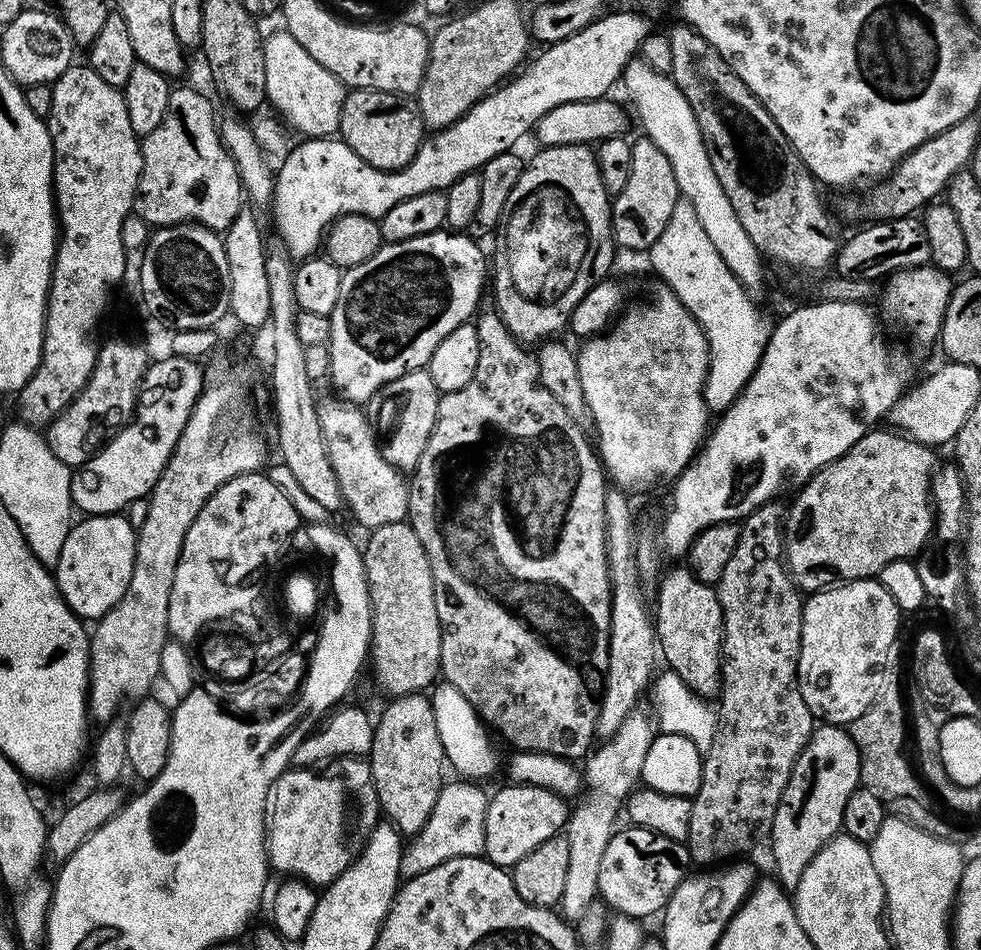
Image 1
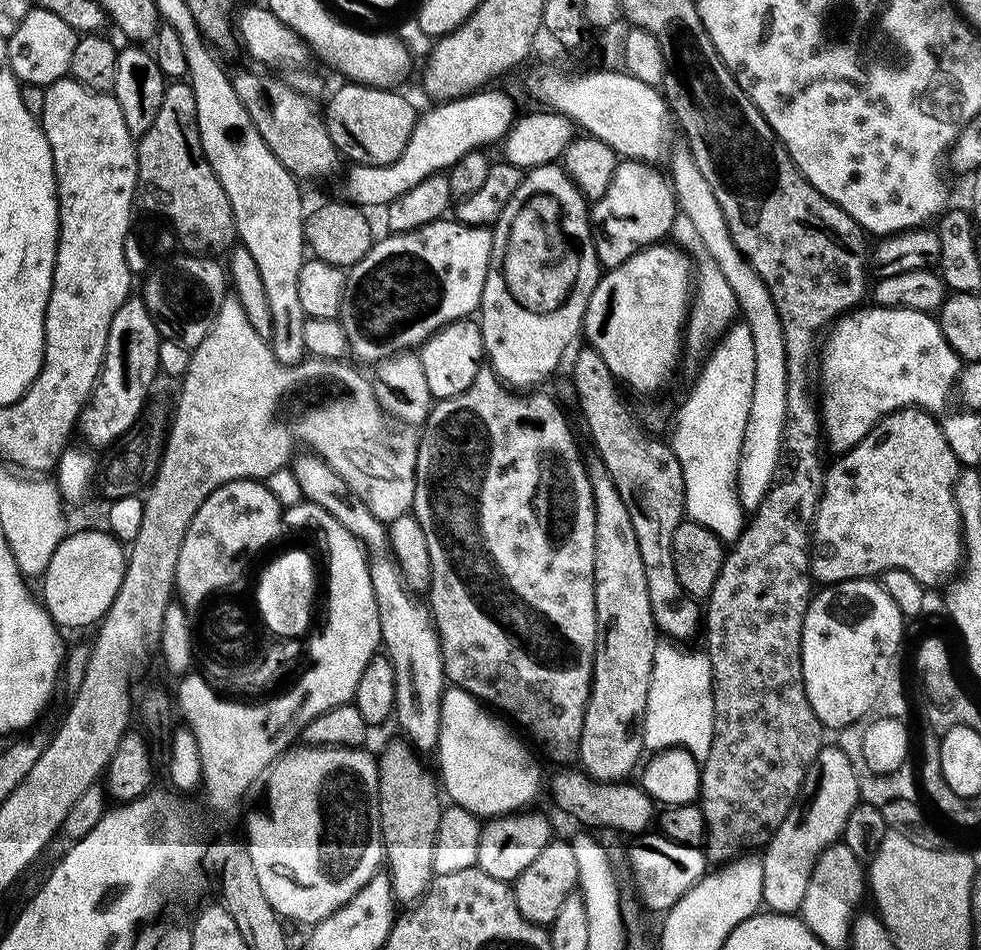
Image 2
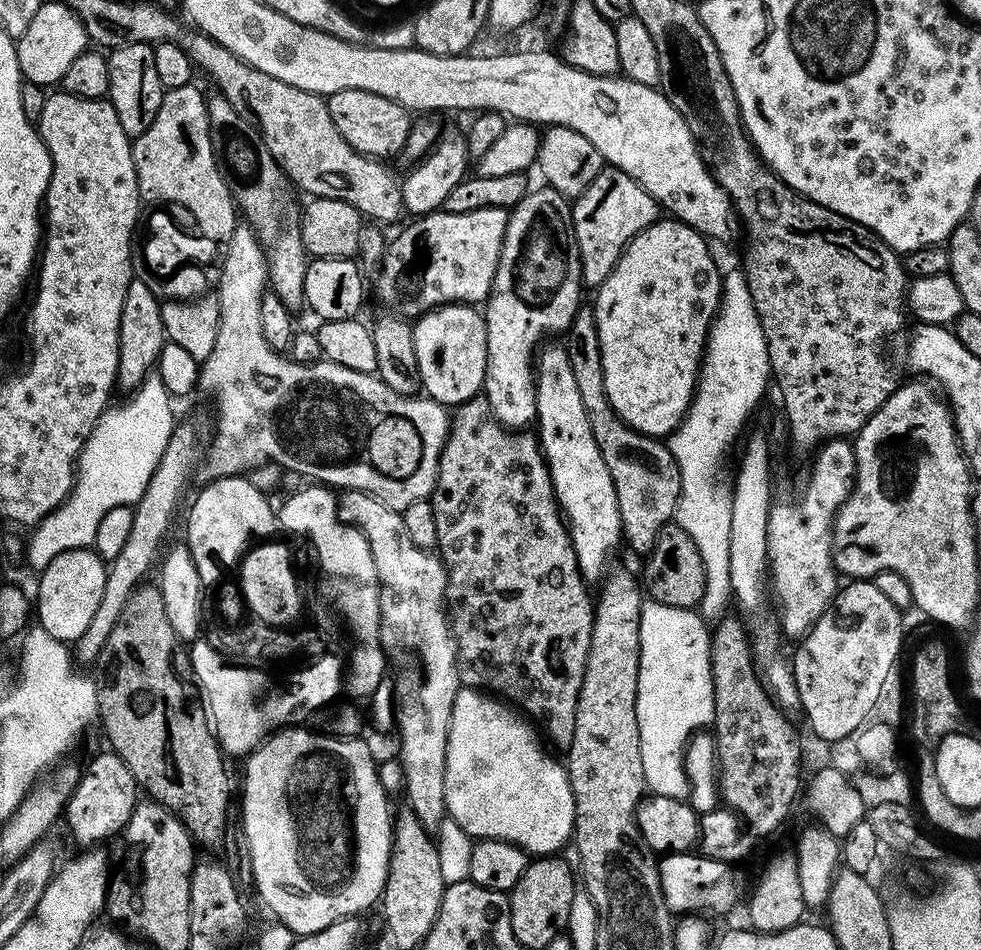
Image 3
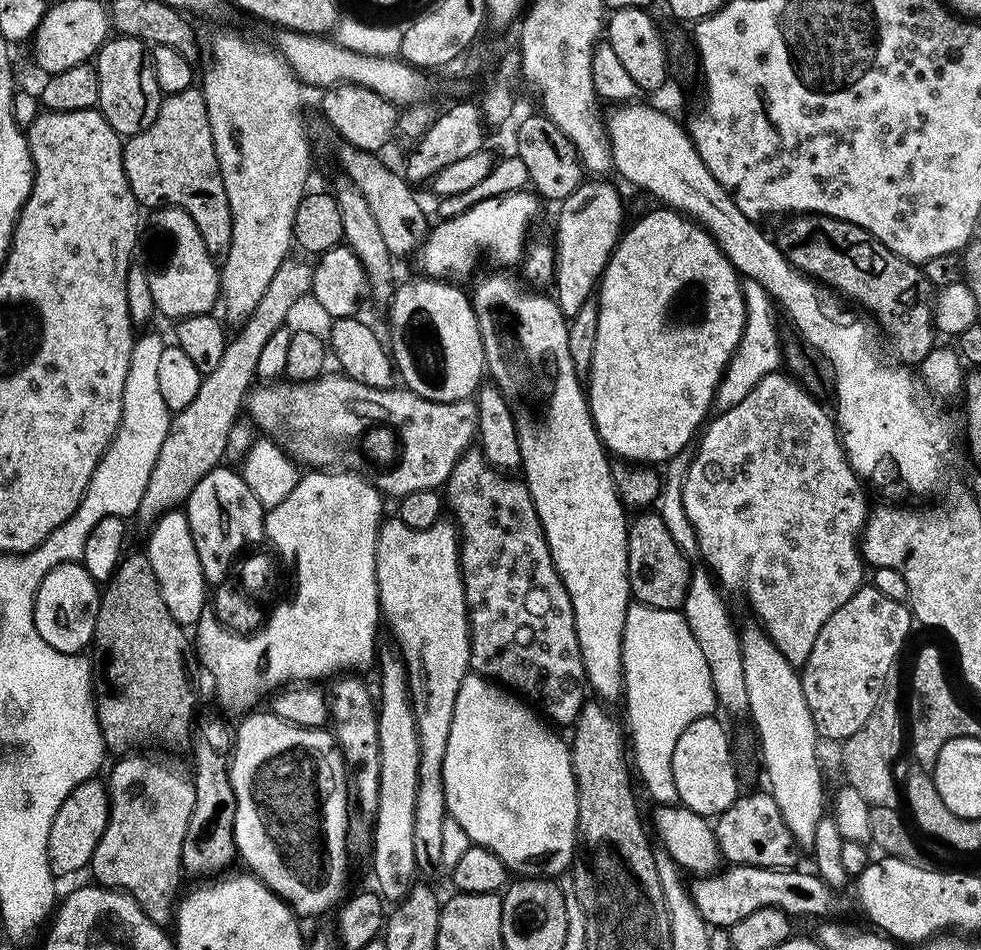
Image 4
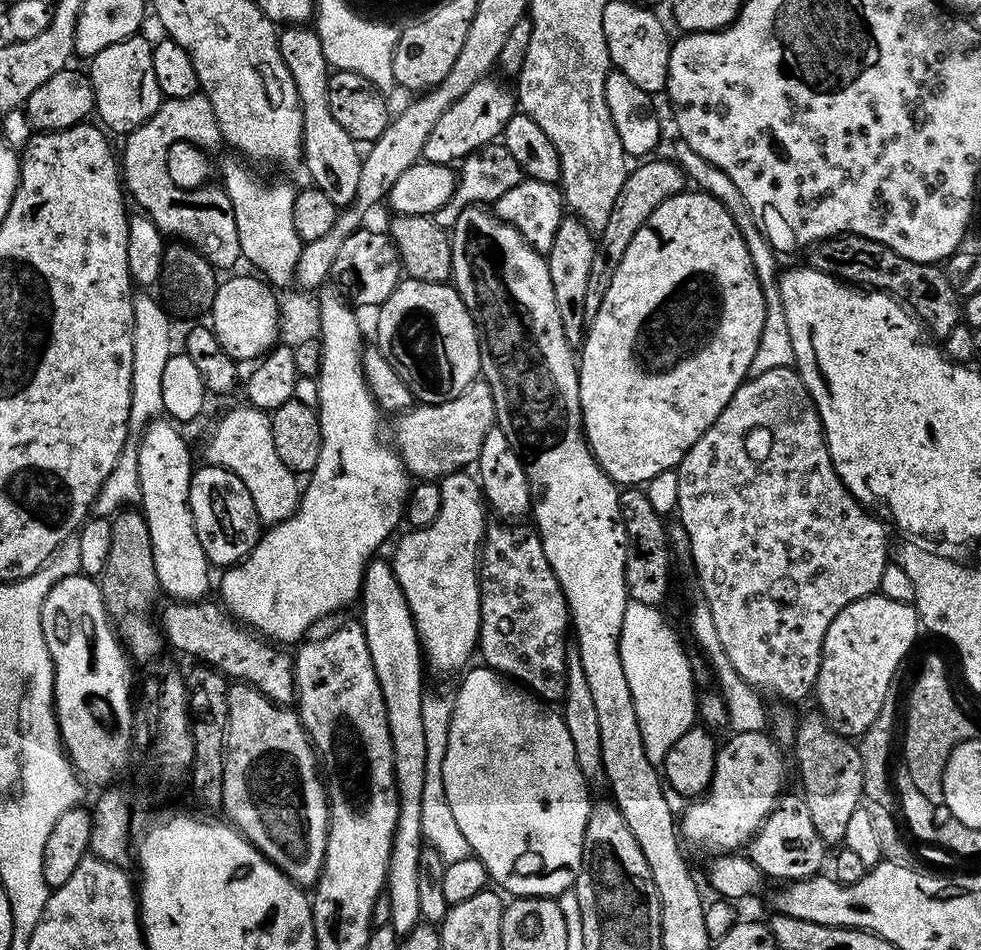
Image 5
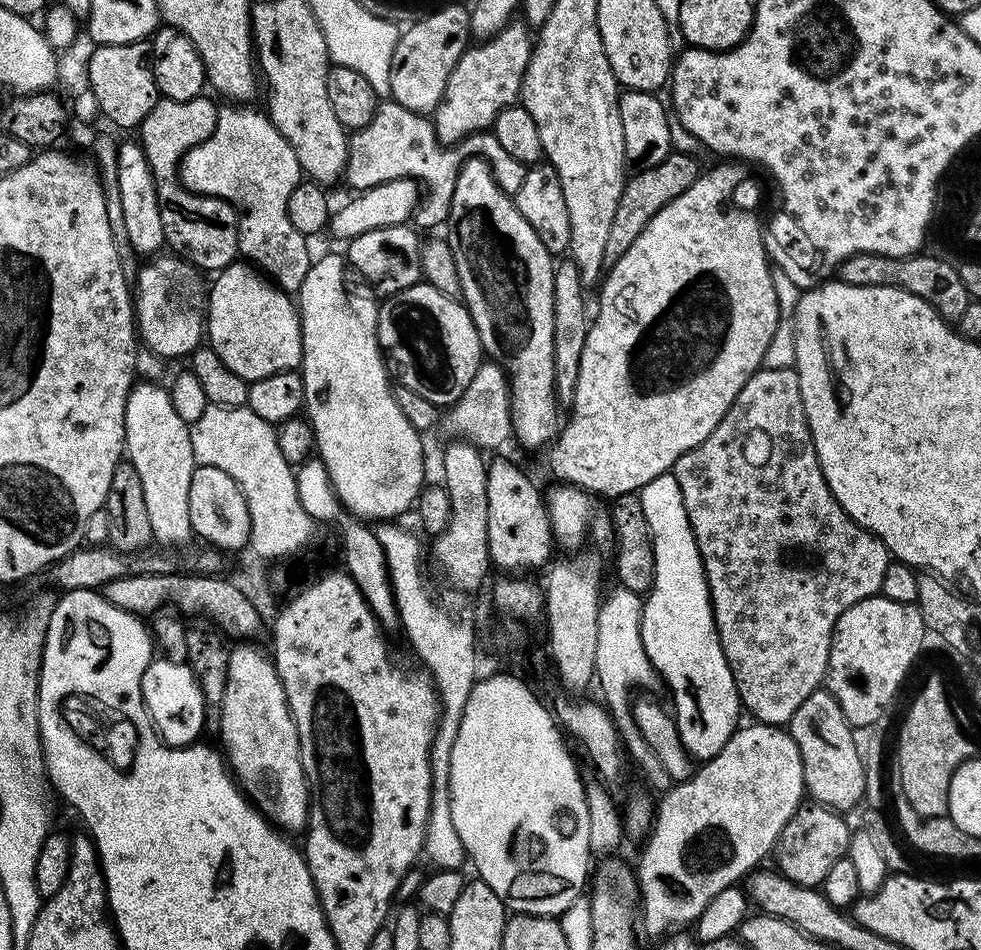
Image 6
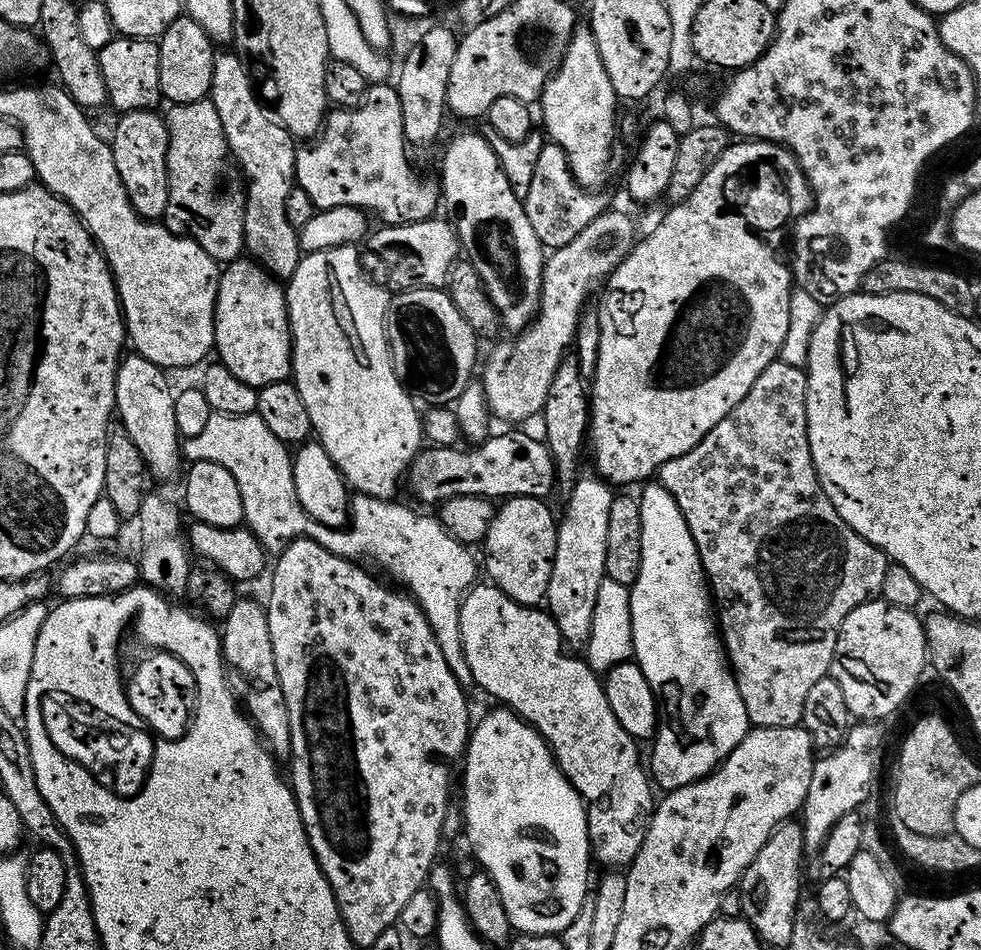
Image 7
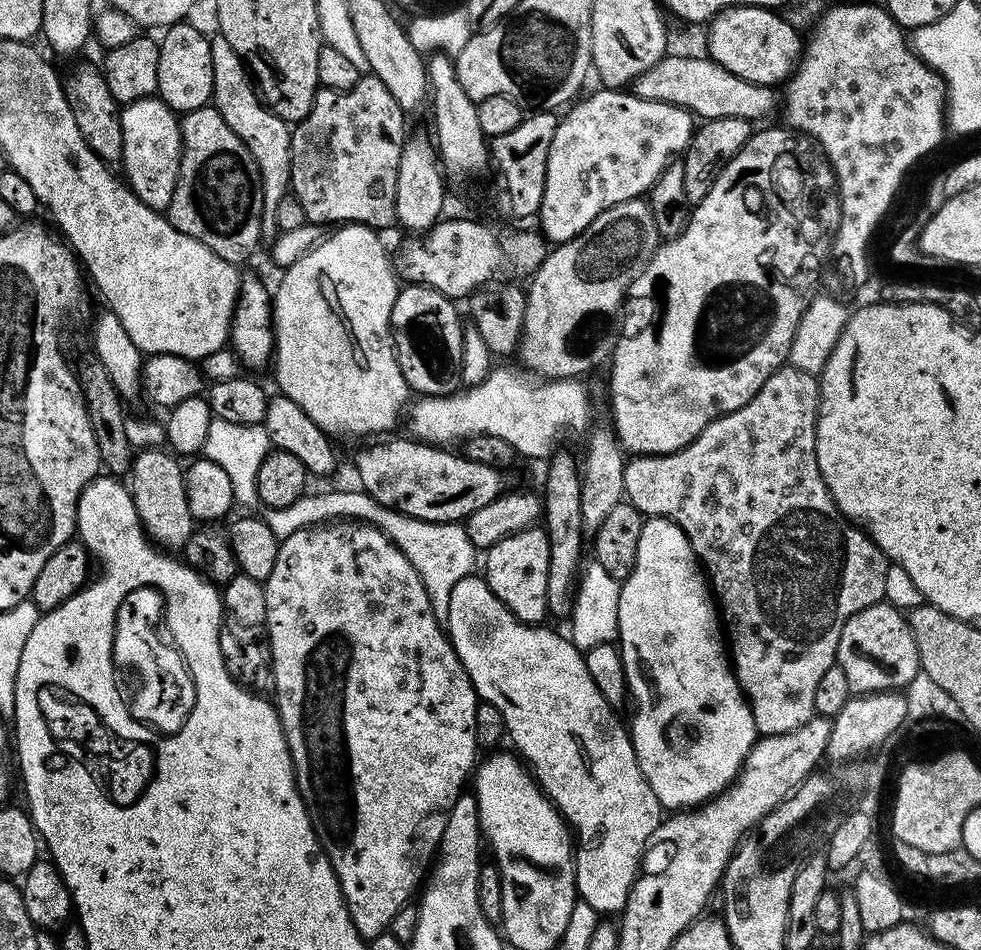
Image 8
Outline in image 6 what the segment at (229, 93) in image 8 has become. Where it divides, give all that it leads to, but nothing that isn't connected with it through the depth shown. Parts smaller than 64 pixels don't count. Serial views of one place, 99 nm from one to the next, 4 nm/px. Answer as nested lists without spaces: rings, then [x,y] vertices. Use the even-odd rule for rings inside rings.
[[[224,102],[224,105],[221,103],[217,107],[216,125],[210,138],[194,146],[180,160],[178,180],[189,192],[197,192],[200,196],[216,196],[231,204],[236,209],[240,222],[239,255],[249,265],[259,269],[281,291],[296,294],[299,293],[302,282],[306,282],[306,274],[314,263],[314,256],[308,253],[309,241],[294,228],[287,212],[290,194],[302,180],[300,163],[290,142],[282,138],[271,119],[261,109],[260,113],[258,109],[248,107],[252,106],[241,106],[236,102]]]

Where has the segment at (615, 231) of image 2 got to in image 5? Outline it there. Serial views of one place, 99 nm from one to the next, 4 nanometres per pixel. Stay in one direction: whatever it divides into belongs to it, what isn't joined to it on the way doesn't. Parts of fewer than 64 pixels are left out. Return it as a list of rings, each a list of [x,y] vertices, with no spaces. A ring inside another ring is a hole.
[[[565,218],[558,226],[554,246],[546,253],[550,283],[554,285],[554,302],[558,305],[558,319],[562,322],[562,334],[566,334],[566,342],[573,346],[583,345],[586,325],[589,323],[583,302],[590,274],[590,258],[594,258],[595,249],[593,233],[584,223],[575,218]]]

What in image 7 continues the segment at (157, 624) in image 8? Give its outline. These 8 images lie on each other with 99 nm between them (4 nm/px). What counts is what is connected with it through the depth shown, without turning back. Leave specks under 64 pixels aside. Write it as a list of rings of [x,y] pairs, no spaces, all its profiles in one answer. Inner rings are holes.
[[[152,650],[149,653],[137,662],[132,677],[127,677],[128,701],[134,714],[138,714],[157,737],[179,738],[187,732],[192,717],[196,715],[196,696],[184,696],[184,688],[176,688],[176,668],[181,668],[184,661],[169,652]]]

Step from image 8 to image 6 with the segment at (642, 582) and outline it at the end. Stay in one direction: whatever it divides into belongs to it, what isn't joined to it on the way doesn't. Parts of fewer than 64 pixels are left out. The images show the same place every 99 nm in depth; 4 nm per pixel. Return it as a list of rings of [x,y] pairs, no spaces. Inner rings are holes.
[[[672,471],[658,474],[658,478],[650,478],[640,488],[638,495],[654,552],[652,586],[640,609],[642,646],[655,675],[664,679],[672,695],[670,708],[682,746],[693,761],[703,762],[717,756],[736,733],[740,712],[742,716],[740,691],[720,645],[704,563],[694,530],[690,530],[690,518],[686,518],[686,502],[682,502],[678,478]]]

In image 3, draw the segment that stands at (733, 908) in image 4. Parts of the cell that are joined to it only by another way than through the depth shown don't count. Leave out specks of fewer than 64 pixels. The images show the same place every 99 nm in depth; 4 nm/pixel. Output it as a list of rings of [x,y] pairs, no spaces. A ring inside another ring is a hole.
[[[695,851],[669,852],[658,860],[660,889],[664,892],[666,906],[674,914],[709,914],[720,916],[736,904],[740,896],[740,880],[731,863],[701,856]]]

